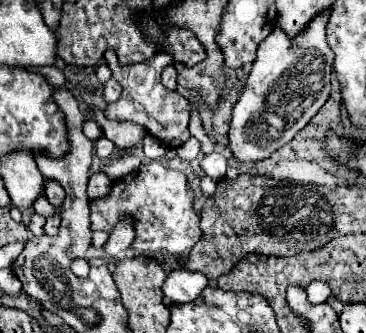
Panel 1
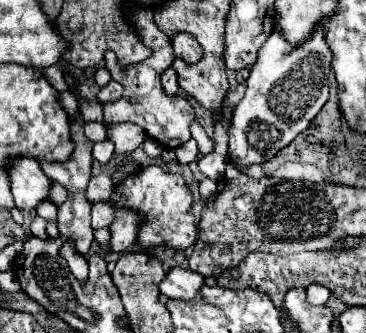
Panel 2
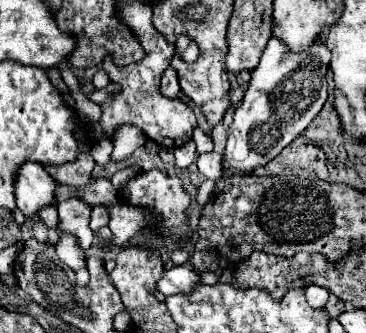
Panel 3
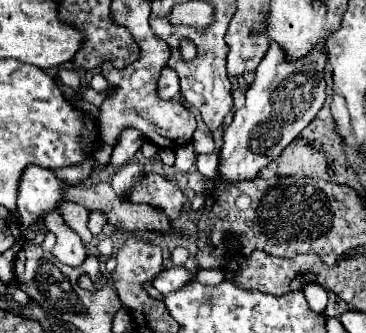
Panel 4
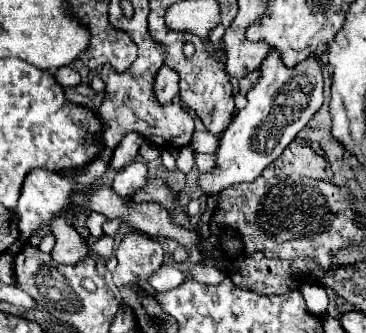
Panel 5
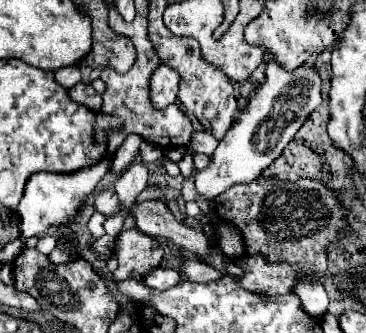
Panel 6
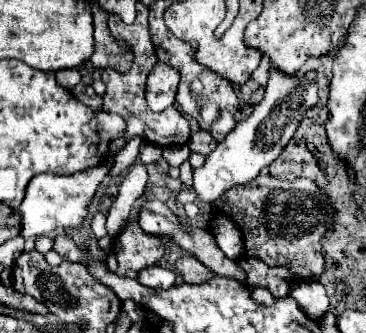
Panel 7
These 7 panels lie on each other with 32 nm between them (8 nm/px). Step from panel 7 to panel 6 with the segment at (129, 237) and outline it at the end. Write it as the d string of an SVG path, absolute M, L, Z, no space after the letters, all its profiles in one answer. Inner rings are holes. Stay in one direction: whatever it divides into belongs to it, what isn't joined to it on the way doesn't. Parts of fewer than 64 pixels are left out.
M138 228L124 230L116 240L116 258L118 258L118 270L114 272L116 280L130 278L132 272L144 274L148 268L160 266L160 260L164 256L162 246L156 238L140 232Z

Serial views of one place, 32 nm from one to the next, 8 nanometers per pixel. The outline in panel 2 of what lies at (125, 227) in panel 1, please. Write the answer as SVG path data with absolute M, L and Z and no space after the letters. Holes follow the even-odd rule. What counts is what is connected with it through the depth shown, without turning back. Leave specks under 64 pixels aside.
M116 212L116 220L112 222L112 240L110 240L110 252L124 252L132 246L136 238L136 228L140 226L140 216L136 212Z

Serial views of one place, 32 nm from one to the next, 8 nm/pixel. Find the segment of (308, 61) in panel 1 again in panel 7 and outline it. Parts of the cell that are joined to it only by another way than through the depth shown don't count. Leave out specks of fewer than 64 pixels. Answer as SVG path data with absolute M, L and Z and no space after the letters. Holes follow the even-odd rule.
M276 68L270 70L270 80L264 88L264 98L252 106L252 114L244 120L244 122L238 122L236 128L226 136L224 142L220 142L208 156L206 156L206 162L204 166L193 169L194 174L194 190L198 194L198 200L202 202L214 202L218 200L226 190L230 190L232 186L240 186L240 184L246 184L248 180L256 178L260 174L262 168L266 168L272 160L278 158L278 154L282 152L284 144L288 144L288 140L294 136L304 112L308 108L312 108L314 104L318 102L318 88L316 88L316 82L314 80L306 80L304 76L288 76Z

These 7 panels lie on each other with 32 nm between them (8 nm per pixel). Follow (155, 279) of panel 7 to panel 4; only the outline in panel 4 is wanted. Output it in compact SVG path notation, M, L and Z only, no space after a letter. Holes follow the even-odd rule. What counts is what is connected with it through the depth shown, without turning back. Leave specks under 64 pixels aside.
M164 268L160 272L160 276L156 276L156 280L152 280L152 286L160 294L170 294L174 290L180 290L190 280L194 280L190 270L184 270L184 268Z

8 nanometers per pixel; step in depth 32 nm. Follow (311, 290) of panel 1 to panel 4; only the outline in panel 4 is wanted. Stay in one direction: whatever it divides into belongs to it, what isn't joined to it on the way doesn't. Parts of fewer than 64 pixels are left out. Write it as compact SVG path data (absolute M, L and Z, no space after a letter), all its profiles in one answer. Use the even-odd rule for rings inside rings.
M306 284L302 288L304 296L306 296L306 302L308 306L314 310L314 312L324 312L326 310L326 304L328 304L328 292L320 286L320 284Z

